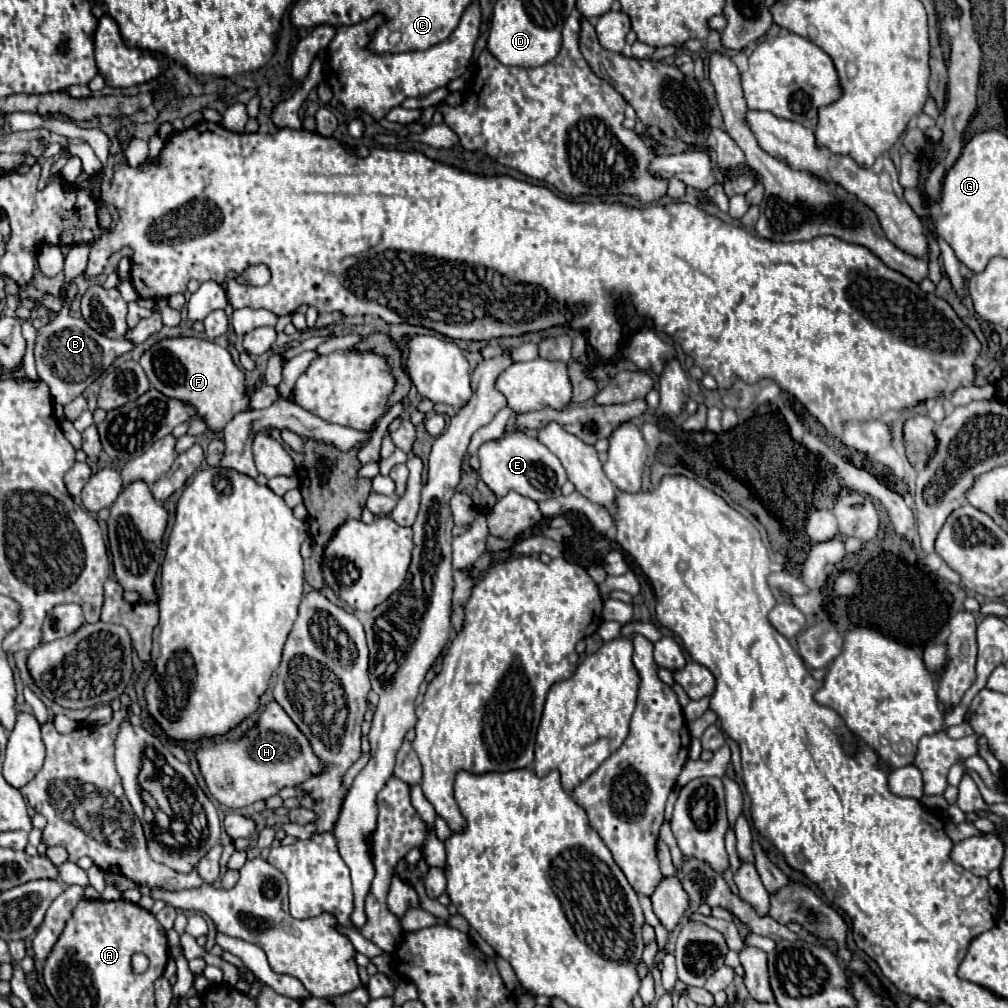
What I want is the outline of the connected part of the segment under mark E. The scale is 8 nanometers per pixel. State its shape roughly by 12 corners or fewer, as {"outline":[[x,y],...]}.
{"outline":[[513,430],[479,448],[481,480],[545,502],[567,474],[537,438]]}

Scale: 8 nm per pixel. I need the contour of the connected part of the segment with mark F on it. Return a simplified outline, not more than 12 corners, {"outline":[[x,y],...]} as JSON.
{"outline":[[167,338],[139,364],[215,434],[249,408],[219,344]]}

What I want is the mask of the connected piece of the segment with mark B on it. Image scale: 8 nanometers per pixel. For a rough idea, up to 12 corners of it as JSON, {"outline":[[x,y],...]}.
{"outline":[[59,312],[37,330],[35,366],[67,404],[131,340]]}

